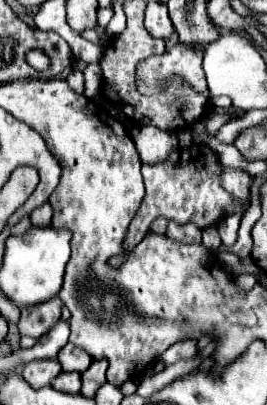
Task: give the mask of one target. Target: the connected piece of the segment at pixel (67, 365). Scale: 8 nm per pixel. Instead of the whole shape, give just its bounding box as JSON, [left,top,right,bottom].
[58,343,92,373]

